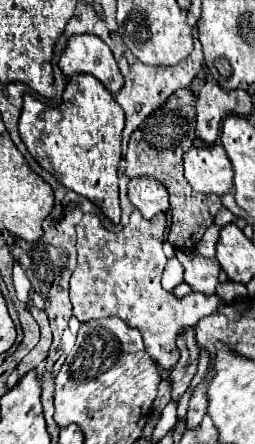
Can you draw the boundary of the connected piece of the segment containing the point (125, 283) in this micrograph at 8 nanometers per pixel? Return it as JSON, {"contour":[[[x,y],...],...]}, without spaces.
{"contour":[[[134,210],[130,222],[118,234],[106,230],[96,214],[84,214],[76,226],[78,266],[70,278],[70,302],[74,306],[74,316],[80,322],[118,316],[128,326],[138,328],[142,332],[146,354],[164,370],[172,370],[180,358],[176,338],[202,316],[210,316],[222,300],[198,292],[178,300],[172,292],[162,288],[160,278],[166,266],[166,254],[162,250],[164,230],[166,214],[162,212],[152,220],[144,220],[142,214]]]}

